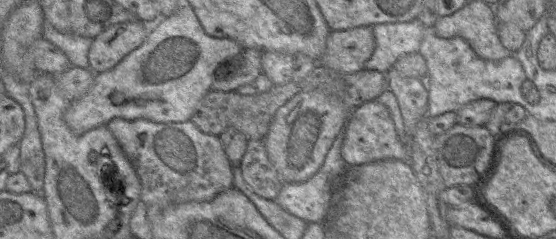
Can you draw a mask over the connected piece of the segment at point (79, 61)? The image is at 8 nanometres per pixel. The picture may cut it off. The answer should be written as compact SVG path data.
M47 20L43 23L42 38L59 48L68 58L71 67L89 69L91 38L58 31Z

